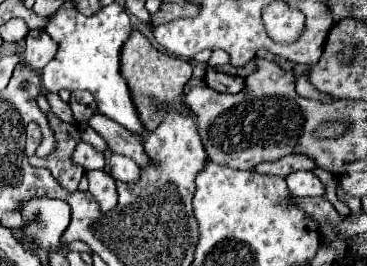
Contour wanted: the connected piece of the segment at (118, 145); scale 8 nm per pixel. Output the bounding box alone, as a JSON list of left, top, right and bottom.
[88,113,148,167]

